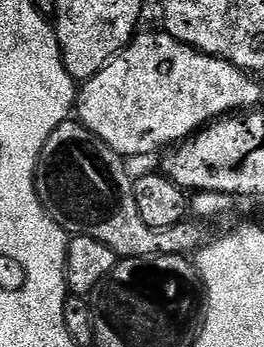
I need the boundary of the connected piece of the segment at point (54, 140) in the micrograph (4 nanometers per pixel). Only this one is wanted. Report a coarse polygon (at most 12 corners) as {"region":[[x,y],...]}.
{"region":[[60,124],[34,174],[42,208],[119,260],[189,256],[193,221],[152,229],[123,156]]}

